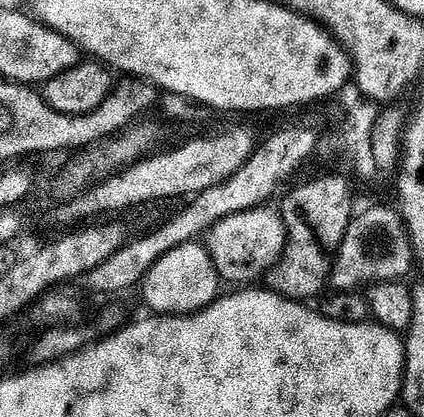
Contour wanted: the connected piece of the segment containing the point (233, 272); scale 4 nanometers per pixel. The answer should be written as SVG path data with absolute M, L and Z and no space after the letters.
M264 205L254 207L252 211L242 211L233 217L225 217L207 232L205 246L224 284L254 284L251 283L254 279L262 280L267 272L278 265L287 244L287 230L282 214L278 210L270 211L271 209Z

